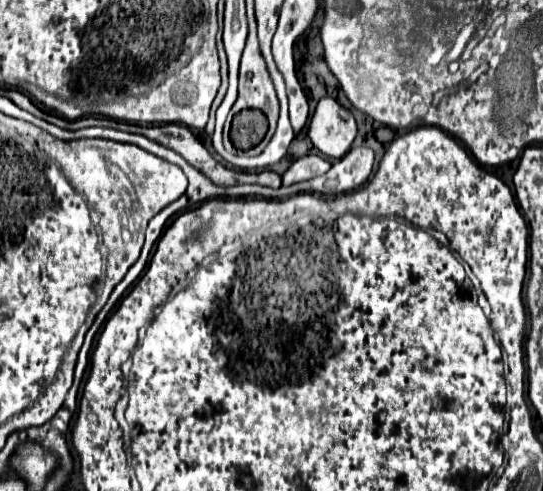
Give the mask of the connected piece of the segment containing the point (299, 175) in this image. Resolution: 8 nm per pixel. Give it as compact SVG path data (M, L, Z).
M307 155L307 157L301 157L297 159L283 175L283 185L293 185L293 183L299 183L299 181L307 181L307 179L313 179L313 177L319 177L323 173L327 173L331 167L331 163L319 155Z

